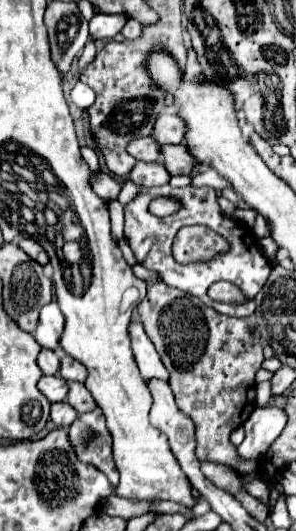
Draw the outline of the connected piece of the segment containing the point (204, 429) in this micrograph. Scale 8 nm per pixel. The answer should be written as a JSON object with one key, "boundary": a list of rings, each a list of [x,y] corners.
{"boundary":[[[164,281],[148,285],[148,295],[138,305],[140,321],[170,371],[170,389],[178,407],[196,423],[196,455],[200,461],[222,463],[240,475],[256,471],[254,459],[236,459],[230,433],[244,425],[256,409],[256,371],[262,367],[262,339],[250,331],[246,319],[220,315],[200,299],[168,287]]]}

